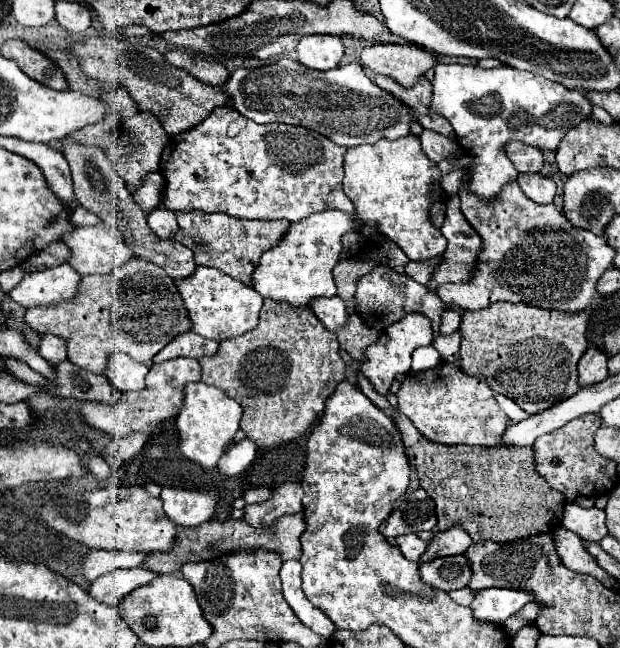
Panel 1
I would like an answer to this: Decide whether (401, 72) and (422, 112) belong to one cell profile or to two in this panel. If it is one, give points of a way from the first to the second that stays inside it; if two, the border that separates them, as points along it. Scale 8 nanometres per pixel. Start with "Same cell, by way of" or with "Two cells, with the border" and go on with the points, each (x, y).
Two cells, with the border (376, 73), (390, 76), (391, 79), (395, 80), (395, 83), (400, 84), (404, 88), (414, 87), (425, 77)

